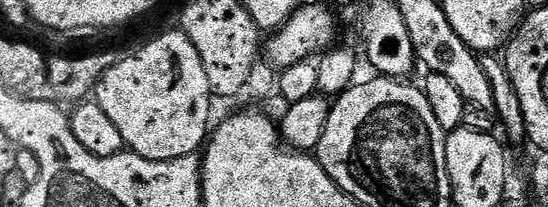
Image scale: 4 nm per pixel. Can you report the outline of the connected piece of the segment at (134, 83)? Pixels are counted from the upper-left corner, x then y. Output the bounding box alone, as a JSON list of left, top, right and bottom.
[96,30,212,160]

